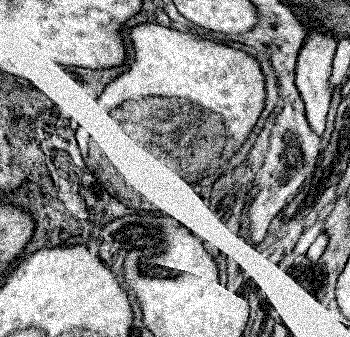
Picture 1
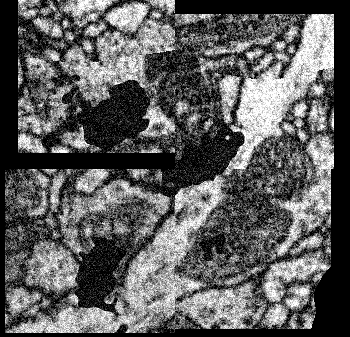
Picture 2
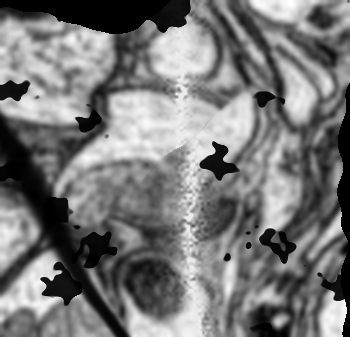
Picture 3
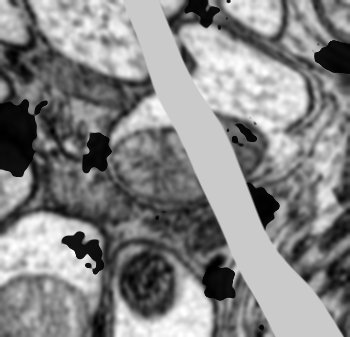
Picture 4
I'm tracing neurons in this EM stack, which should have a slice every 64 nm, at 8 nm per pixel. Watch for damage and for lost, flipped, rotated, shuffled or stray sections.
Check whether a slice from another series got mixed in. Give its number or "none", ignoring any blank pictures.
2

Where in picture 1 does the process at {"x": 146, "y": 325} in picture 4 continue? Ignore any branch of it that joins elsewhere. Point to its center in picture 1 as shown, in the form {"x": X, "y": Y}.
{"x": 195, "y": 291}

